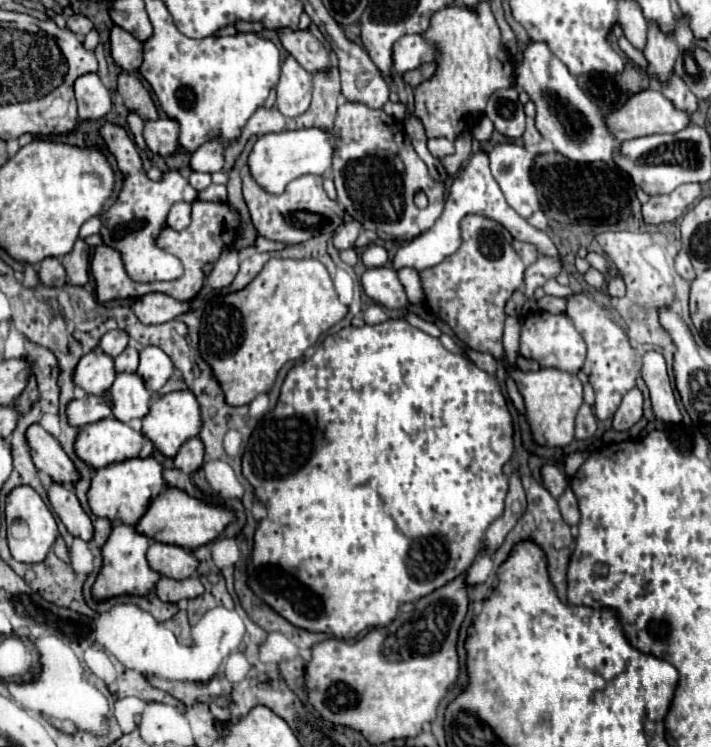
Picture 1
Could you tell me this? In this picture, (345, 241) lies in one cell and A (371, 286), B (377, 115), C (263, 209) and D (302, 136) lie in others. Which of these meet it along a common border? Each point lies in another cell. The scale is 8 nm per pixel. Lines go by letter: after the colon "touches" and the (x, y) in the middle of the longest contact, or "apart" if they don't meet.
A: apart
B: touches (357, 221)
C: touches (338, 226)
D: apart

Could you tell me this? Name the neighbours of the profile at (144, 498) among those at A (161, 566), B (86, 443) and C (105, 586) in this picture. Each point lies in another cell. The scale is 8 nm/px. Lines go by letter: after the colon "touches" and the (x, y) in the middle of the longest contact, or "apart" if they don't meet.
A: apart
B: touches (116, 462)
C: touches (124, 523)

